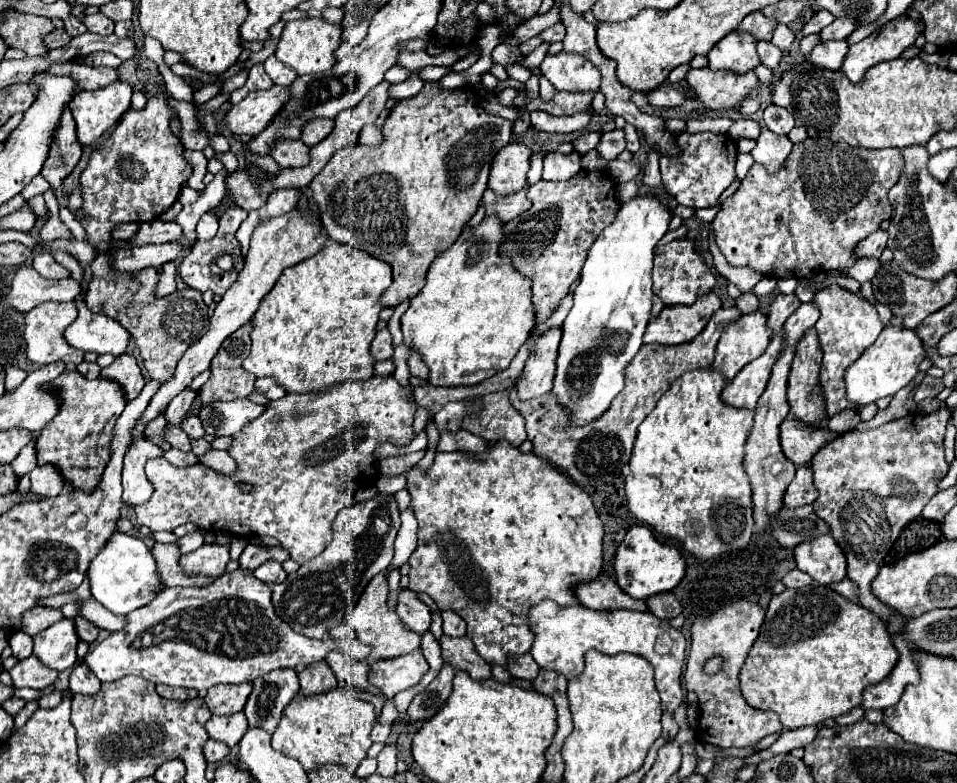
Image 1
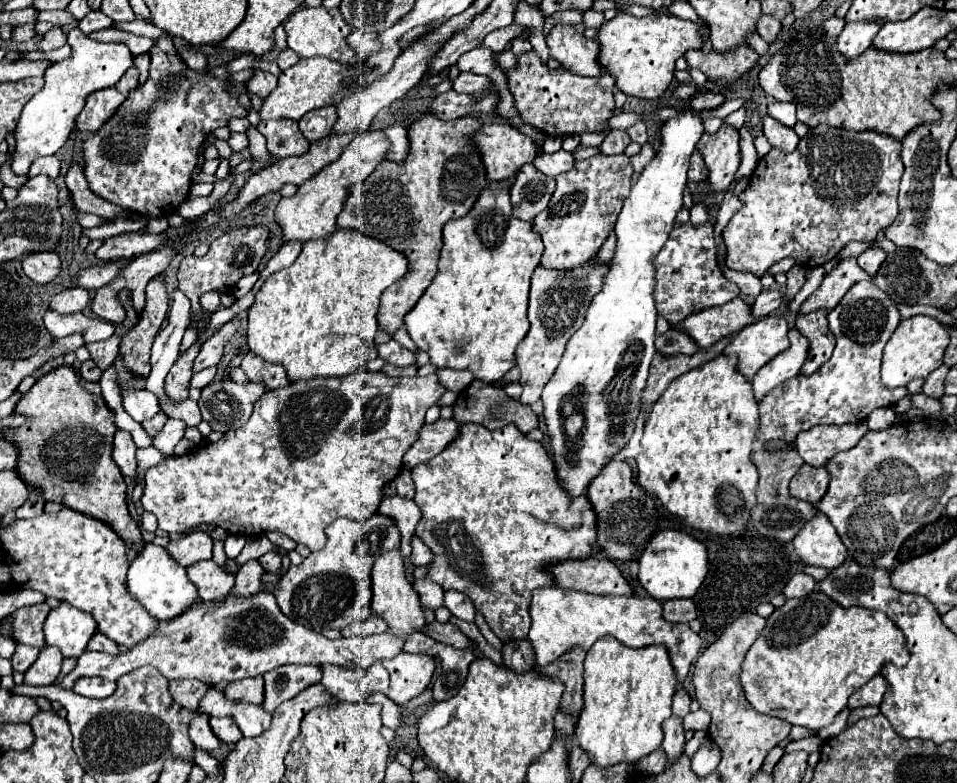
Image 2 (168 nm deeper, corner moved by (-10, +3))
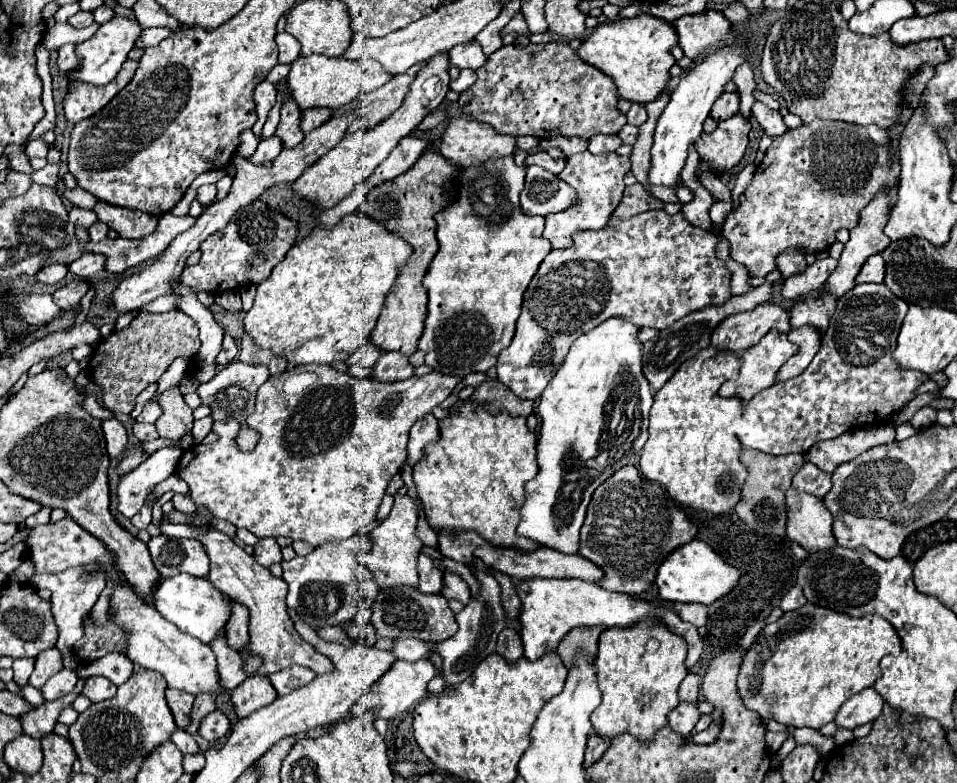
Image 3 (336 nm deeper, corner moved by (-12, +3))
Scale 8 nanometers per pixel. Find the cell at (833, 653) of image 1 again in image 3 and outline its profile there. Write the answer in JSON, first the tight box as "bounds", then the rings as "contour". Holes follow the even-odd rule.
{"bounds":[738,603,902,729],"contour":[[[806,603],[804,607],[800,607],[800,609],[796,609],[796,611],[786,611],[778,621],[768,623],[768,625],[758,633],[756,641],[750,645],[750,649],[748,649],[746,657],[744,657],[744,663],[740,665],[738,691],[740,691],[740,695],[742,695],[744,705],[746,705],[748,709],[756,711],[762,719],[774,719],[774,721],[778,721],[778,723],[782,723],[782,725],[786,725],[786,727],[792,725],[792,727],[812,727],[812,729],[820,729],[822,725],[834,721],[834,717],[836,717],[836,713],[838,713],[838,709],[842,707],[844,701],[848,701],[848,699],[850,699],[852,695],[856,695],[858,691],[862,691],[862,689],[874,685],[876,677],[880,675],[878,663],[880,663],[880,659],[882,659],[884,655],[888,655],[888,653],[900,653],[900,651],[902,651],[900,637],[896,635],[896,629],[894,629],[884,617],[872,615],[872,613],[862,615],[862,617],[850,617],[850,615],[844,615],[844,613],[838,613],[838,611],[832,611],[832,609],[824,609],[824,607],[814,605],[814,603]]]}

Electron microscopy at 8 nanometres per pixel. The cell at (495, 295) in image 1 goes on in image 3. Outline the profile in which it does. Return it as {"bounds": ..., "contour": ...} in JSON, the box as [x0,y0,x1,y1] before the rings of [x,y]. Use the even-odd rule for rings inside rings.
{"bounds":[418,157,552,379],"contour":[[[502,157],[486,163],[482,169],[464,169],[462,175],[458,203],[434,217],[438,223],[436,237],[440,249],[424,277],[424,287],[428,291],[428,315],[422,337],[418,339],[418,349],[426,353],[426,365],[430,365],[434,371],[460,379],[474,371],[486,373],[496,365],[500,351],[512,341],[516,319],[520,317],[522,295],[538,271],[538,265],[552,249],[550,243],[542,237],[544,219],[524,215],[520,209],[518,195],[524,187],[526,167],[518,167],[512,157]],[[488,187],[494,191],[492,205],[482,201],[482,193]]]}

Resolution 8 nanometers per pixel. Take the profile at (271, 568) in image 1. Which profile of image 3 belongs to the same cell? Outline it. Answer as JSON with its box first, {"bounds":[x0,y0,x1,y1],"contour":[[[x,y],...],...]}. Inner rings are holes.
{"bounds":[254,539,282,567],"contour":[[[260,539],[254,545],[254,557],[260,565],[270,567],[270,565],[282,561],[282,551],[280,551],[280,545],[276,543],[276,539]]]}

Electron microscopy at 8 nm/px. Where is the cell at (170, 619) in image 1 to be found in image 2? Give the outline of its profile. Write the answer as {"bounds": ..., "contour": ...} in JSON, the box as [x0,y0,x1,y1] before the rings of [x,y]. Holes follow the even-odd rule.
{"bounds":[60,591,404,689],"contour":[[[260,591],[254,597],[226,597],[222,607],[208,609],[198,601],[192,611],[172,619],[170,623],[160,623],[158,635],[146,639],[138,647],[122,651],[122,655],[106,655],[96,651],[84,651],[78,657],[76,667],[60,681],[62,689],[72,689],[74,683],[82,677],[104,677],[110,681],[120,679],[122,675],[142,667],[154,665],[166,679],[198,679],[206,685],[228,685],[230,681],[264,675],[276,667],[298,663],[298,665],[348,665],[356,663],[360,669],[368,669],[372,663],[382,659],[392,659],[404,651],[404,639],[392,633],[380,633],[370,637],[340,637],[326,639],[324,635],[310,631],[302,625],[296,625],[286,615],[282,615],[276,605],[274,595]]]}

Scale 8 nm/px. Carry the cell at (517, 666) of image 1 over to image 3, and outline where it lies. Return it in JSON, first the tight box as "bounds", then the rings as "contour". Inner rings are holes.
{"bounds":[496,627,524,663],"contour":[[[506,627],[500,635],[498,635],[498,645],[496,645],[496,653],[502,655],[506,661],[514,663],[518,659],[524,657],[524,645],[522,645],[522,639],[518,635],[516,629],[512,627]]]}

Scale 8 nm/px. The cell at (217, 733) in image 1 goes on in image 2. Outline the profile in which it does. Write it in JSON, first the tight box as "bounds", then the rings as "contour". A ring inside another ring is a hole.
{"bounds":[210,717,242,743],"contour":[[[210,717],[210,729],[222,743],[238,743],[242,739],[242,733],[238,731],[238,725],[230,717]]]}

